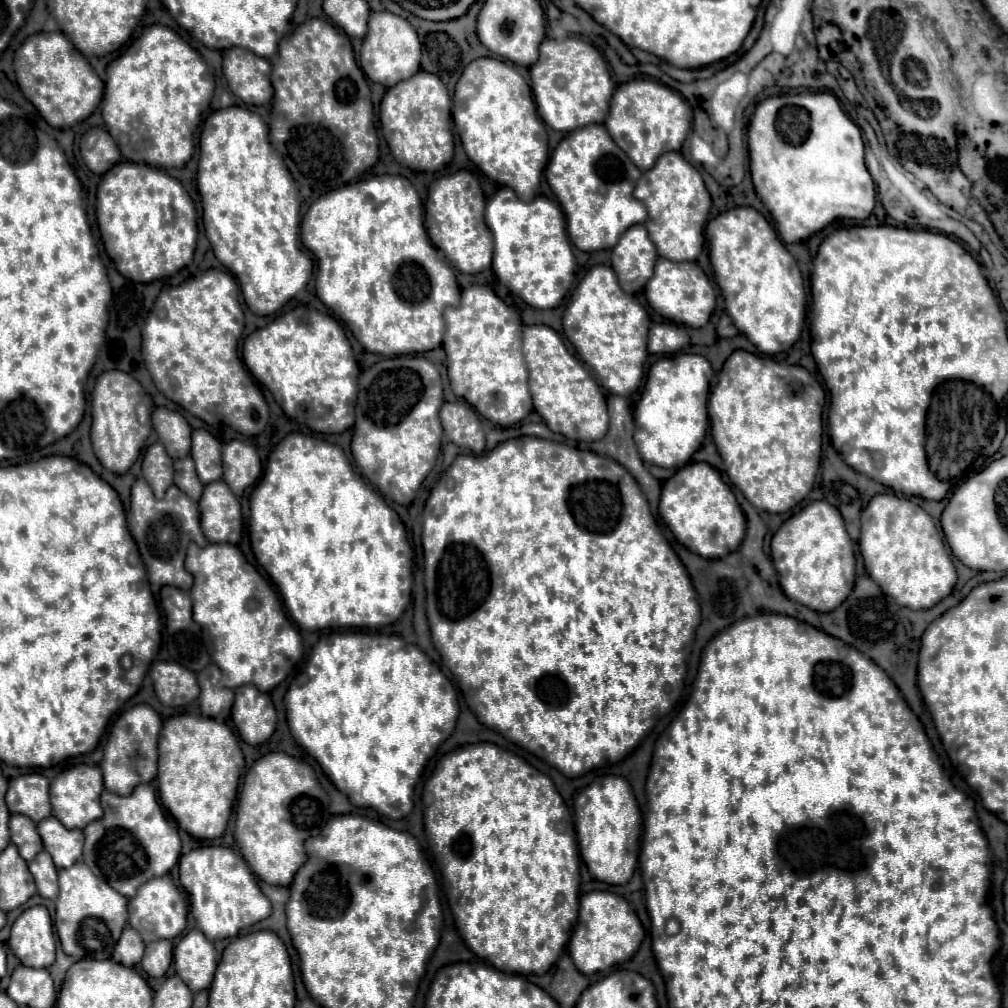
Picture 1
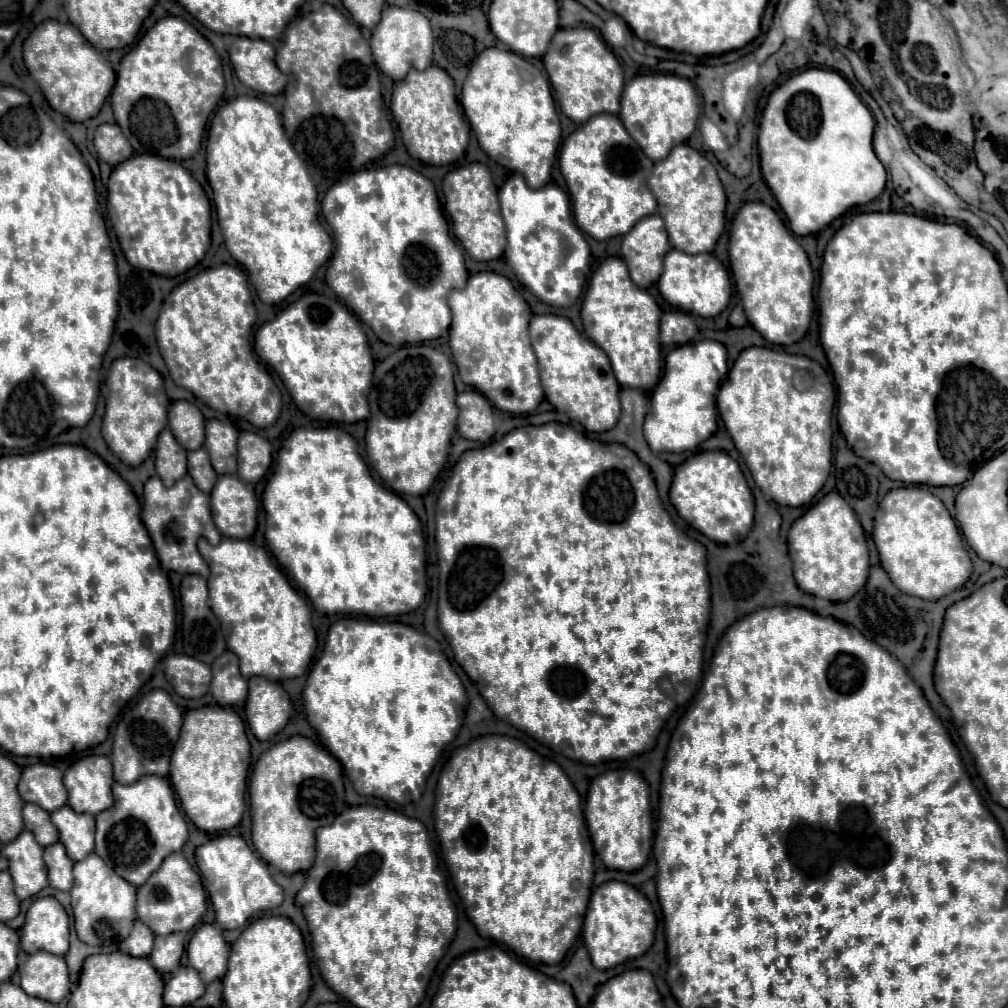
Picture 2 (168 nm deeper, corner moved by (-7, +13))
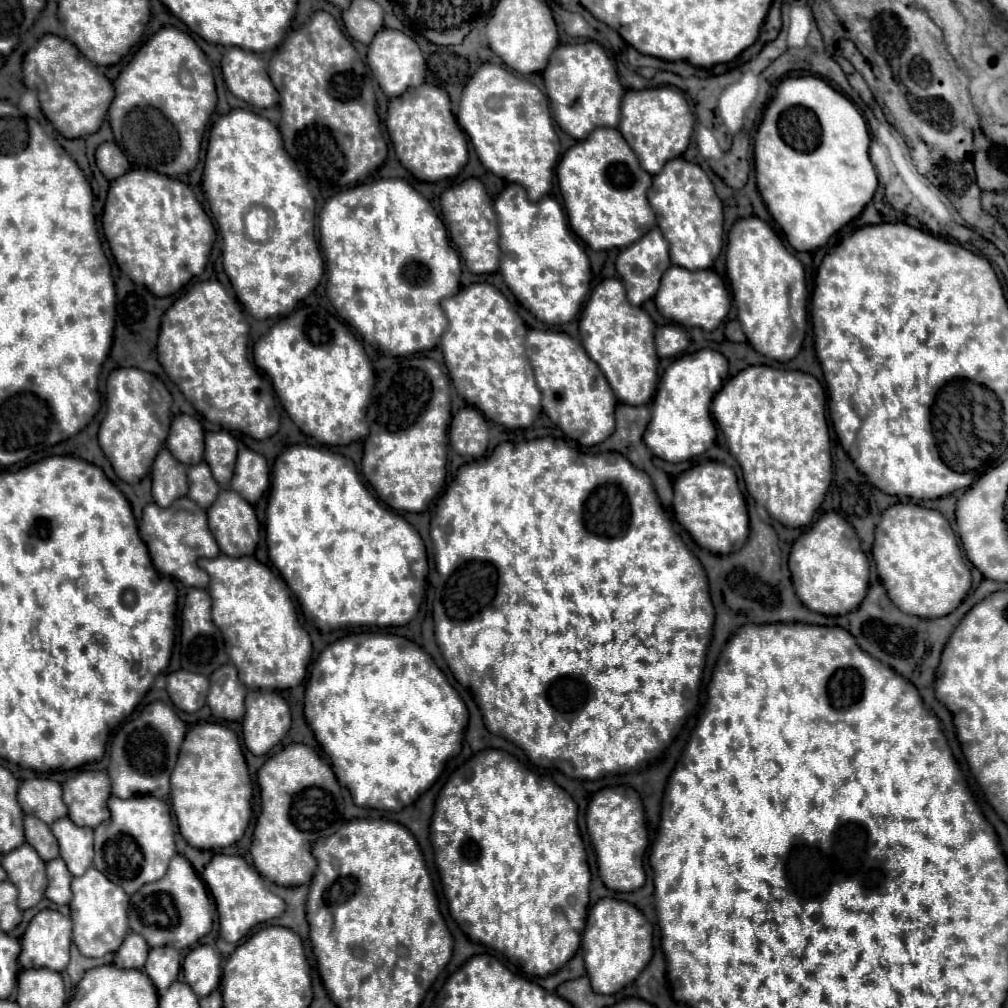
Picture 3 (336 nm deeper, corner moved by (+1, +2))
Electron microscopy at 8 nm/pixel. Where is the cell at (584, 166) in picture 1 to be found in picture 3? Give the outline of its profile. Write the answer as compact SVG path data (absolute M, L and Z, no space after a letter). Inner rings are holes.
M595 128L585 140L571 146L557 164L557 180L571 230L593 250L629 246L655 226L655 212L645 196L651 174L641 170L617 128Z

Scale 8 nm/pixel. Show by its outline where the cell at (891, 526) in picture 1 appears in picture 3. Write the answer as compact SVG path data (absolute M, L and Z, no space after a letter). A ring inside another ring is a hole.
M901 502L889 506L883 512L881 522L875 528L873 560L877 566L877 574L887 590L887 594L895 602L895 606L913 616L923 616L923 618L945 616L961 604L967 590L971 588L971 570L965 564L957 538L951 530L949 522L937 510L931 510L931 508L923 508L917 504L901 504Z

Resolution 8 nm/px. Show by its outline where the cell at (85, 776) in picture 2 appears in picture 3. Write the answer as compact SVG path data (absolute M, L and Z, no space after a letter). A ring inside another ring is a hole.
M81 770L63 784L63 800L69 808L69 818L79 826L95 828L109 818L107 798L111 780L101 770Z

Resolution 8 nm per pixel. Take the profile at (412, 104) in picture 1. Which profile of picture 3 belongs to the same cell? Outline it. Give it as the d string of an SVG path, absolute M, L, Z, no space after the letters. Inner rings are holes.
M421 84L419 88L407 88L403 96L397 96L389 102L385 124L399 162L423 182L453 178L467 162L467 136L461 132L451 112L447 92L443 92L443 88L439 86Z

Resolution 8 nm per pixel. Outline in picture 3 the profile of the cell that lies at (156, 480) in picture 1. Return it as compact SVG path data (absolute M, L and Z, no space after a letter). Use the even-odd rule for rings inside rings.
M167 448L159 450L155 464L151 466L153 500L159 506L171 506L175 498L187 494L187 468L179 464Z

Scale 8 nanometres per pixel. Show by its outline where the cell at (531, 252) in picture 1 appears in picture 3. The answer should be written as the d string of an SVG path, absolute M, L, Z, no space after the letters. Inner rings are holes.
M508 184L494 202L494 210L499 226L499 246L501 246L501 274L509 290L515 294L515 298L521 302L523 308L527 308L537 320L545 324L565 324L575 318L575 314L581 310L585 296L589 292L591 284L591 268L589 258L585 254L585 248L577 244L577 236L569 230L567 218L562 205L553 197L545 197L539 202L531 202L525 194L525 188L519 184Z

